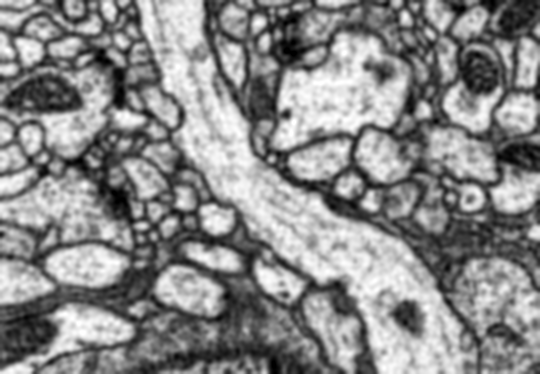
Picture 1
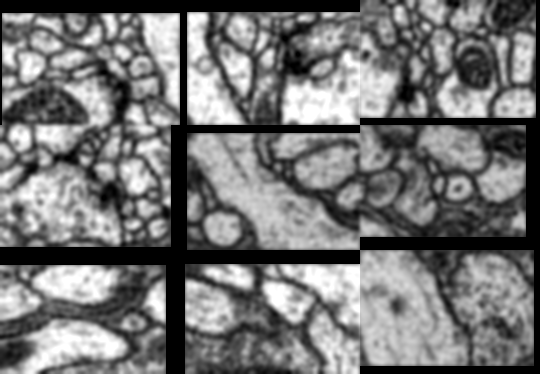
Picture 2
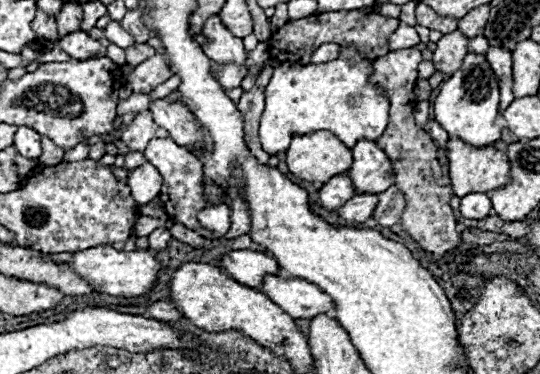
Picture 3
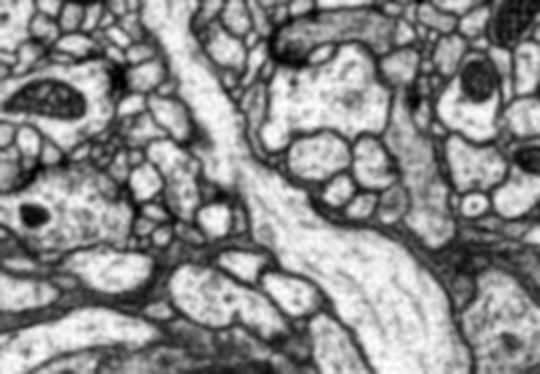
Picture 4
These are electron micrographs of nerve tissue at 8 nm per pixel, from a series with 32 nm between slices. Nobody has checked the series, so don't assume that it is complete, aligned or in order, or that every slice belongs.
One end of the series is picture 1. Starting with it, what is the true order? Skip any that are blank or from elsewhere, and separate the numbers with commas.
1, 2, 4, 3

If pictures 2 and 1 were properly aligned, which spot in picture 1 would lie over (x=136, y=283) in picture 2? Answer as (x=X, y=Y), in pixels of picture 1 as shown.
(x=151, y=268)

